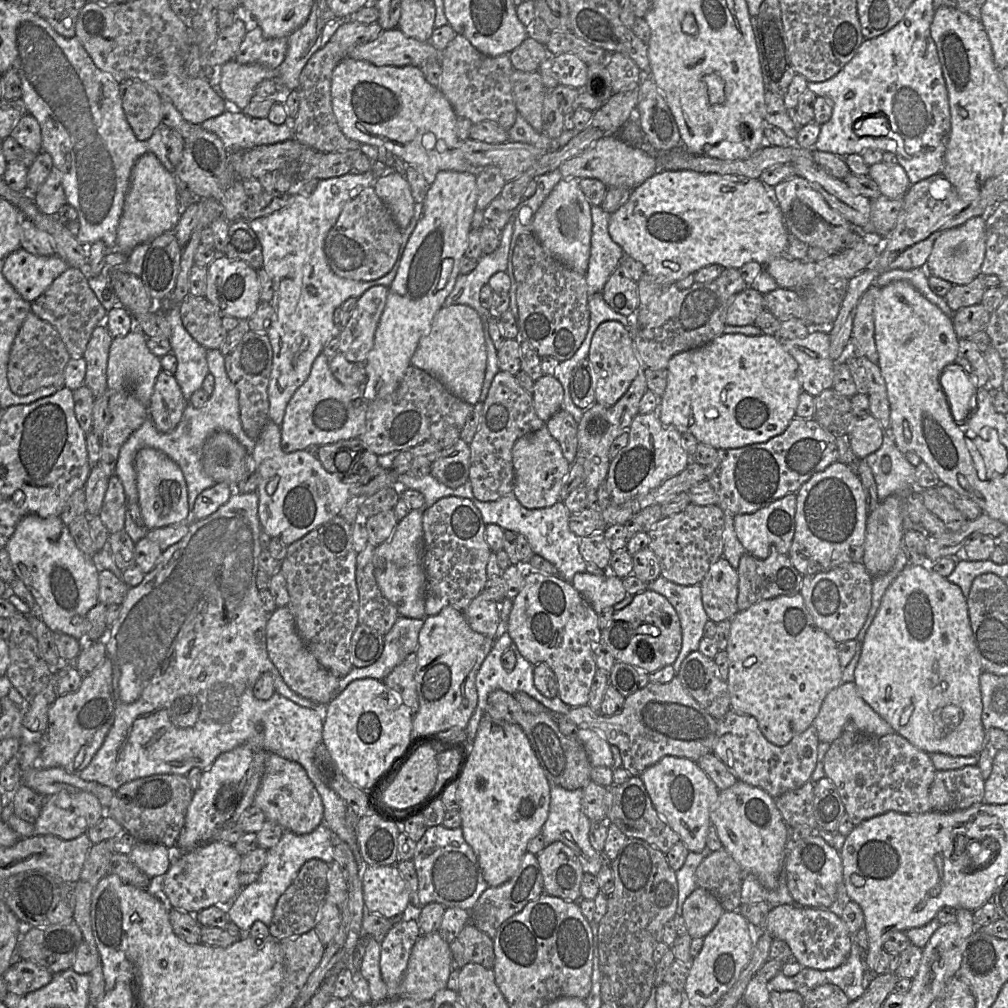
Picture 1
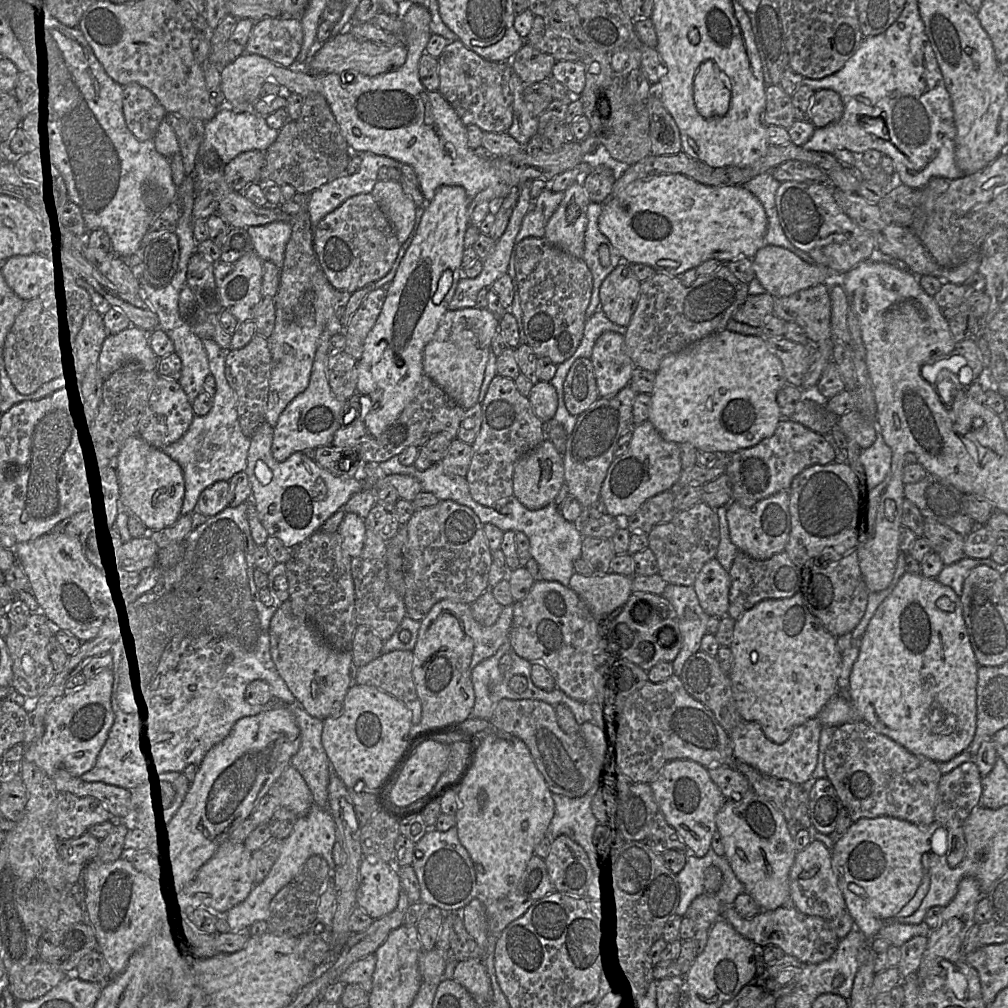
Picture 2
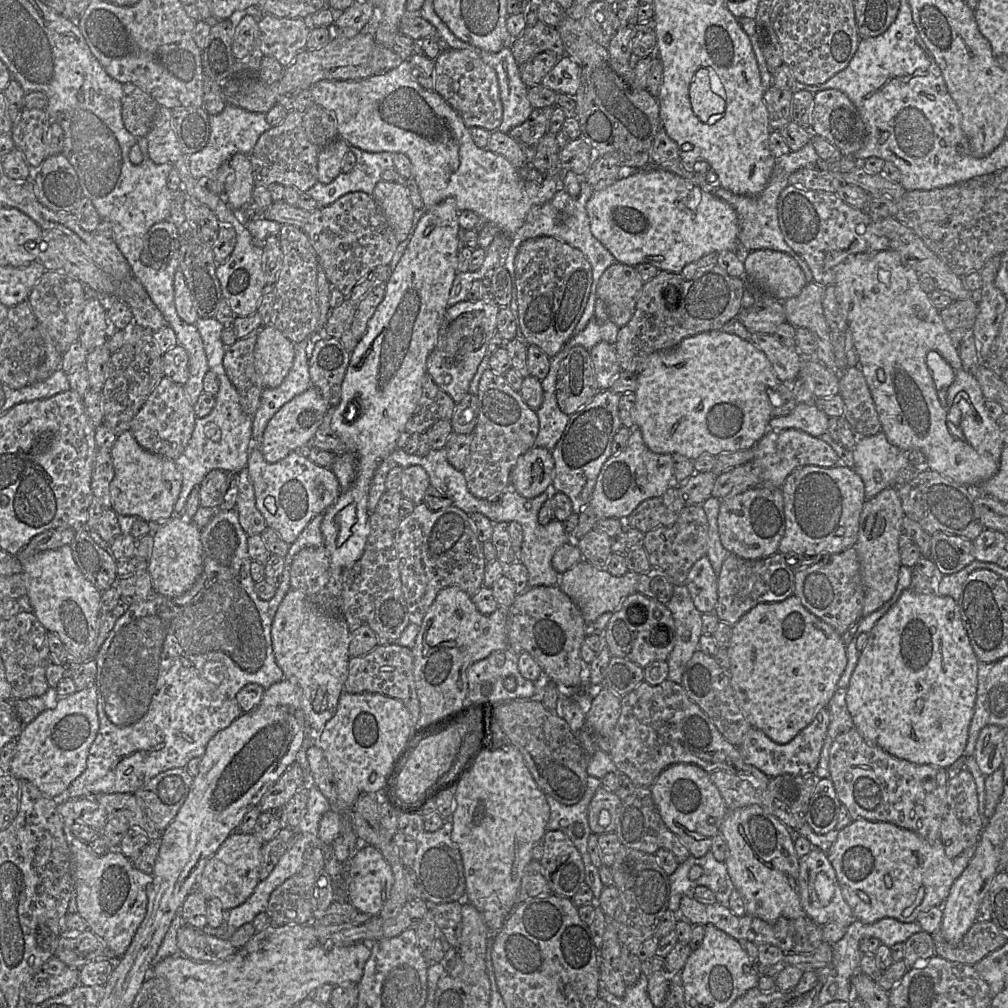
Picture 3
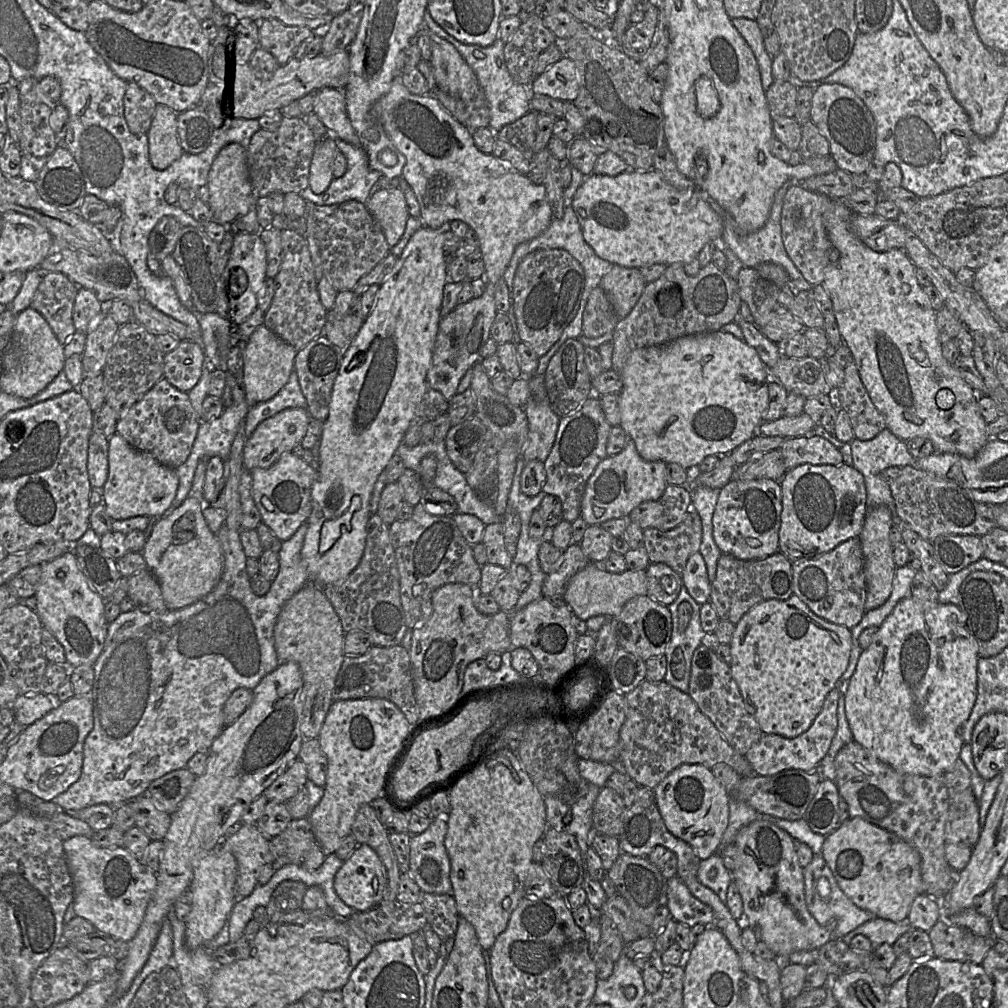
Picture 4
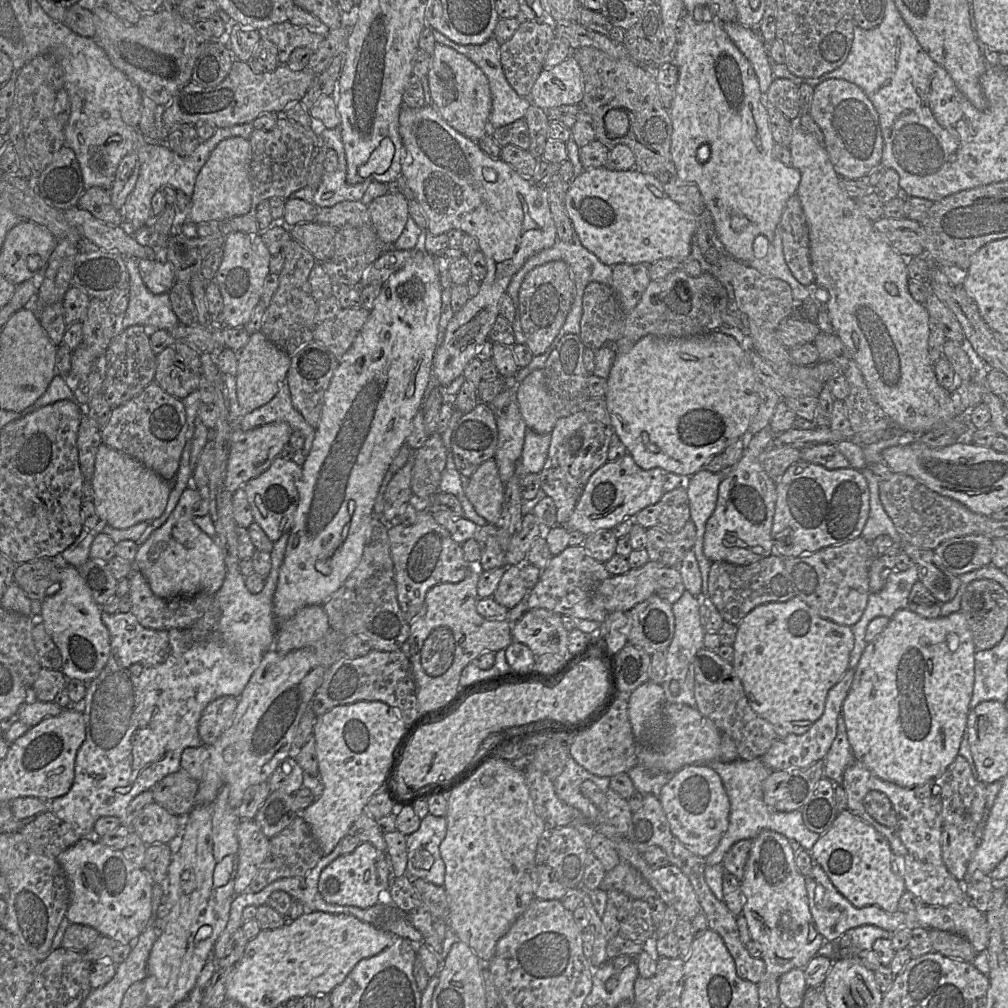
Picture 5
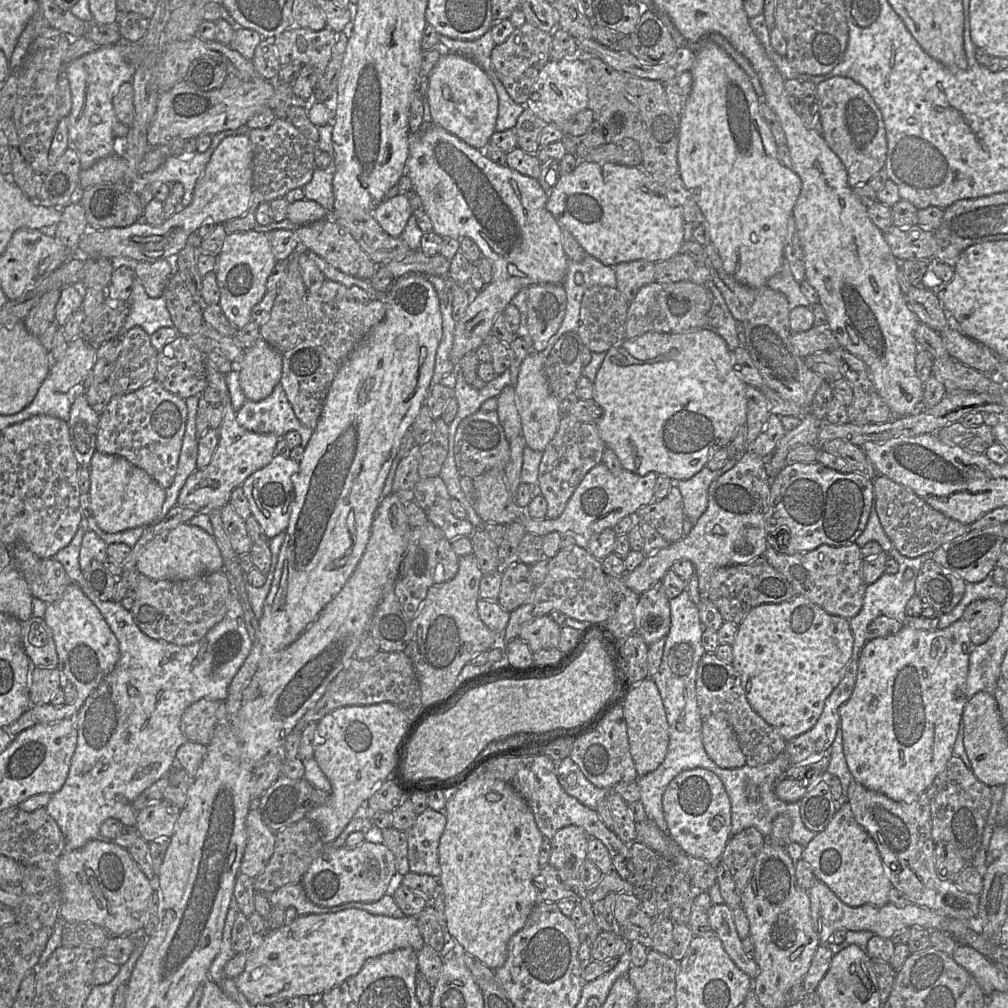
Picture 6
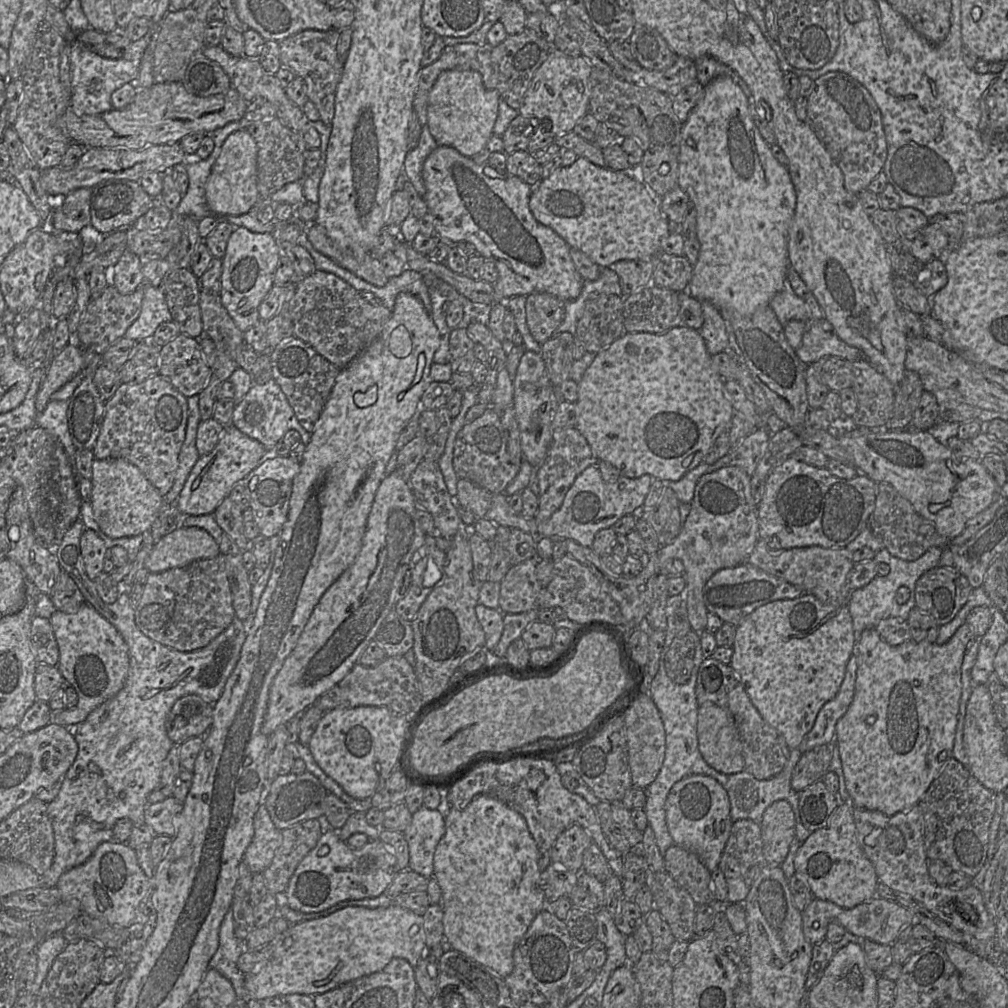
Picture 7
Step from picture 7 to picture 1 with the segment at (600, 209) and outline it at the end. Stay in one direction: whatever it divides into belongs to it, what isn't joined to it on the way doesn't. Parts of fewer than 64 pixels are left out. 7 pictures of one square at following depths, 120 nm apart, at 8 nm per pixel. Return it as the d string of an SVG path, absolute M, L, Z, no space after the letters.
M690 170L658 171L640 186L633 189L627 203L611 214L608 231L612 240L623 249L623 252L626 255L641 262L645 267L645 273L651 275L660 285L676 283L689 274L695 274L701 268L712 264L722 265L724 268L740 269L744 264L756 261L765 267L765 265L772 259L785 255L788 246L789 231L781 208L777 203L774 187L765 185L760 179L750 179L746 183L732 182L726 180L726 177L729 176L731 176L731 174L720 175L716 173L700 173Z

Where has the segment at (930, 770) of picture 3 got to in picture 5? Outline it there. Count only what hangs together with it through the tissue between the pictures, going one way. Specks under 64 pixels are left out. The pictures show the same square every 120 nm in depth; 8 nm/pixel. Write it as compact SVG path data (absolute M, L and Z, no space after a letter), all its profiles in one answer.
M856 760L845 770L842 786L847 795L848 809L872 825L889 842L906 890L929 906L969 903L964 885L948 871L942 858L942 798L935 779L915 788L904 788L880 779Z

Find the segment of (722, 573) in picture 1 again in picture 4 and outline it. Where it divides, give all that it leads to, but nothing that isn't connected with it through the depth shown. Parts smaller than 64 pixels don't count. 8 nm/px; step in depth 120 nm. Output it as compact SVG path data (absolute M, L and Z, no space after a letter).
M699 552L689 557L681 577L683 585L697 603L702 605L710 600L711 582L704 558Z

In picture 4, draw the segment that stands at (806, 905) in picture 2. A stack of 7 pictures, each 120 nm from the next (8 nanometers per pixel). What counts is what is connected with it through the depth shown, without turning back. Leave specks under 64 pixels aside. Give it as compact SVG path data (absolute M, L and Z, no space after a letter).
M821 854L803 868L804 895L807 909L819 925L832 932L832 938L842 939L860 925L874 918L870 912L856 906L841 890L831 869Z

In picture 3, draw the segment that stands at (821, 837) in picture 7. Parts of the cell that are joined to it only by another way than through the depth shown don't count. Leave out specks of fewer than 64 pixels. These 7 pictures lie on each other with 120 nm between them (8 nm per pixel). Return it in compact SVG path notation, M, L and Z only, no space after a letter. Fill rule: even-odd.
M858 819L837 832L827 857L836 872L842 895L857 920L872 924L890 917L904 923L911 923L917 920L920 913L934 906L941 906L943 910L943 903L949 895L951 886L967 868L975 850L976 847L970 847L958 857L948 858L941 839L929 842L919 834L892 823ZM858 891L865 892L869 896L869 902L863 901L858 896Z

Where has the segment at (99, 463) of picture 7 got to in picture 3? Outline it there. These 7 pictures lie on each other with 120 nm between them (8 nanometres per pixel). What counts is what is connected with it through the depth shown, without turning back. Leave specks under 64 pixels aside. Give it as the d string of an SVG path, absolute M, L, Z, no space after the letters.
M131 431L118 435L111 448L111 455L115 470L115 476L110 484L111 508L118 515L135 516L146 522L165 522L175 515L174 507L181 492L182 474L173 460L143 449Z

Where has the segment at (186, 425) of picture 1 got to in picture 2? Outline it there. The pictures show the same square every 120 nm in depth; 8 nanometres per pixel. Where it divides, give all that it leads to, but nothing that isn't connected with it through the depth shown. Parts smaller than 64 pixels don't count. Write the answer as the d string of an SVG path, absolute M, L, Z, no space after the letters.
M211 339L202 340L208 355L209 368L216 381L216 393L211 410L203 416L195 415L186 433L171 446L166 447L182 464L186 497L182 515L196 511L198 499L203 490L218 481L229 481L235 474L247 468L251 438L242 432L238 418L238 397L225 376L226 351Z

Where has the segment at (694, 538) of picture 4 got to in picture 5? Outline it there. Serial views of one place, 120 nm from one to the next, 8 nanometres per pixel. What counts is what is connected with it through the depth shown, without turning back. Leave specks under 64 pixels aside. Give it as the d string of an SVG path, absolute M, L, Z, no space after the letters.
M690 519L677 533L666 533L657 528L646 529L646 546L650 561L663 567L680 568L683 558L695 543L696 527Z

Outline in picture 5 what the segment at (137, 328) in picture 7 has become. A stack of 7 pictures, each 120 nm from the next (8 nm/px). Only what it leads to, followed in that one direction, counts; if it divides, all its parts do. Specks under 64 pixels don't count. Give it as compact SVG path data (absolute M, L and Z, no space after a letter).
M124 257L124 259L130 275L130 298L128 308L125 314L121 317L122 329L125 330L133 325L141 325L158 330L169 330L177 326L180 322L171 307L169 292L153 294L142 280L139 264L137 264L137 268L135 269L128 257Z

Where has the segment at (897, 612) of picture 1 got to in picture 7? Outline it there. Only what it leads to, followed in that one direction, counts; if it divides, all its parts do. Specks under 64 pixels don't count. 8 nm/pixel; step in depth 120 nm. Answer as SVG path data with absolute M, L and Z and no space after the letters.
M966 623L942 645L910 639L891 646L874 628L862 632L857 644L854 700L836 725L846 788L855 808L877 810L887 816L911 809L922 800L945 761L952 757L962 695L961 666L971 638L972 630Z

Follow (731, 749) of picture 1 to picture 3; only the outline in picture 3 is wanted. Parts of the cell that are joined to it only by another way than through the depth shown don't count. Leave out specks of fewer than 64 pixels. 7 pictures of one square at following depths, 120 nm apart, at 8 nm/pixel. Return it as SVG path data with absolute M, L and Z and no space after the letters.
M824 707L807 727L786 744L778 744L763 731L752 728L739 747L741 756L745 763L755 766L770 778L782 774L815 775L829 723L829 710L828 707Z

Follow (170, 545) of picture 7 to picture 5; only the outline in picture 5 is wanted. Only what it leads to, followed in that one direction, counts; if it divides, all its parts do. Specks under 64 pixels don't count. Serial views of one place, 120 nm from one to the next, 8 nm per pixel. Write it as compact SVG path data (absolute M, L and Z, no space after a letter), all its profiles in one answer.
M186 488L167 521L154 530L138 548L133 565L143 573L152 591L161 598L191 597L199 593L215 595L226 577L224 552L217 537L209 536L194 523L193 506L200 499L200 493L196 488Z

